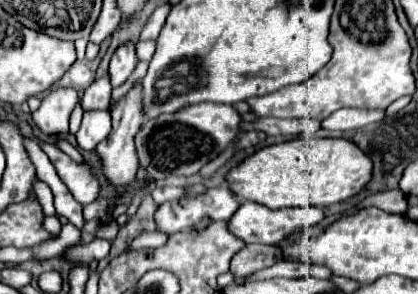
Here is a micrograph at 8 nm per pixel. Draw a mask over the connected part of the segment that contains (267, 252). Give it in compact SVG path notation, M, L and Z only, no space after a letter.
M246 244L238 250L230 262L230 272L236 278L246 278L262 268L268 268L282 260L282 250L278 246L262 246L262 244Z

